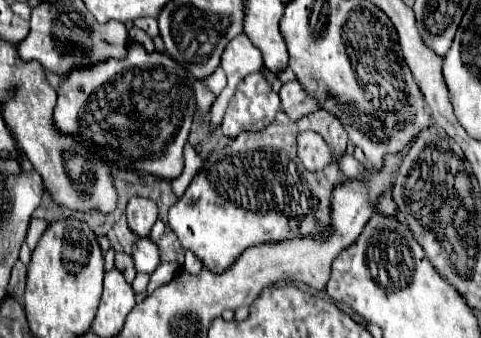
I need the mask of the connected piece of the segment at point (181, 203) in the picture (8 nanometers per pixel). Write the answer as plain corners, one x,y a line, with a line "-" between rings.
284,111
258,133
240,133
224,151
214,151
192,179
186,193
170,207
168,221
182,249
192,251
212,273
226,271
246,247
318,235
328,225
332,189
346,181
336,165
308,173
296,157
296,135
316,131
334,137
334,153
344,153
348,135
328,111
290,121

